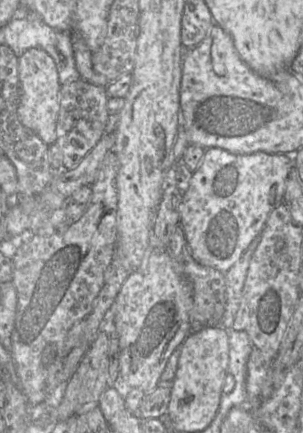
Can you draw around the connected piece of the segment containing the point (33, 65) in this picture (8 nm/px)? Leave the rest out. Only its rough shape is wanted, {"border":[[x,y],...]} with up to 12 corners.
{"border":[[44,50],[18,58],[19,121],[56,142],[58,70]]}

